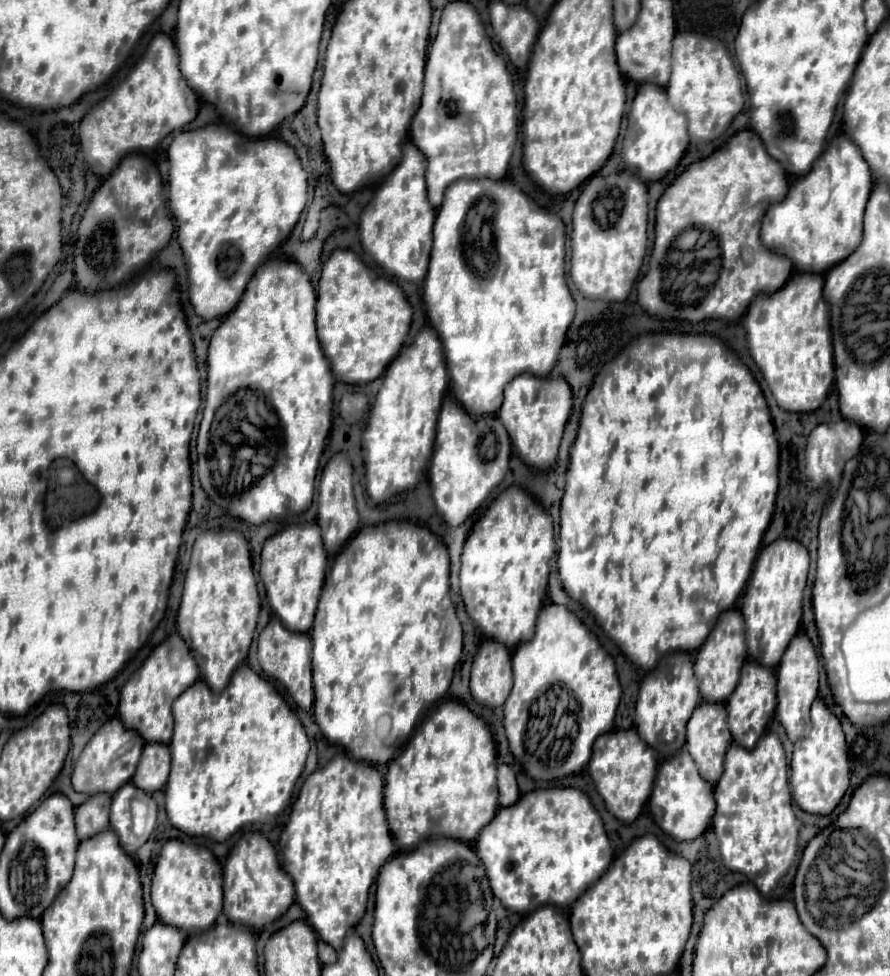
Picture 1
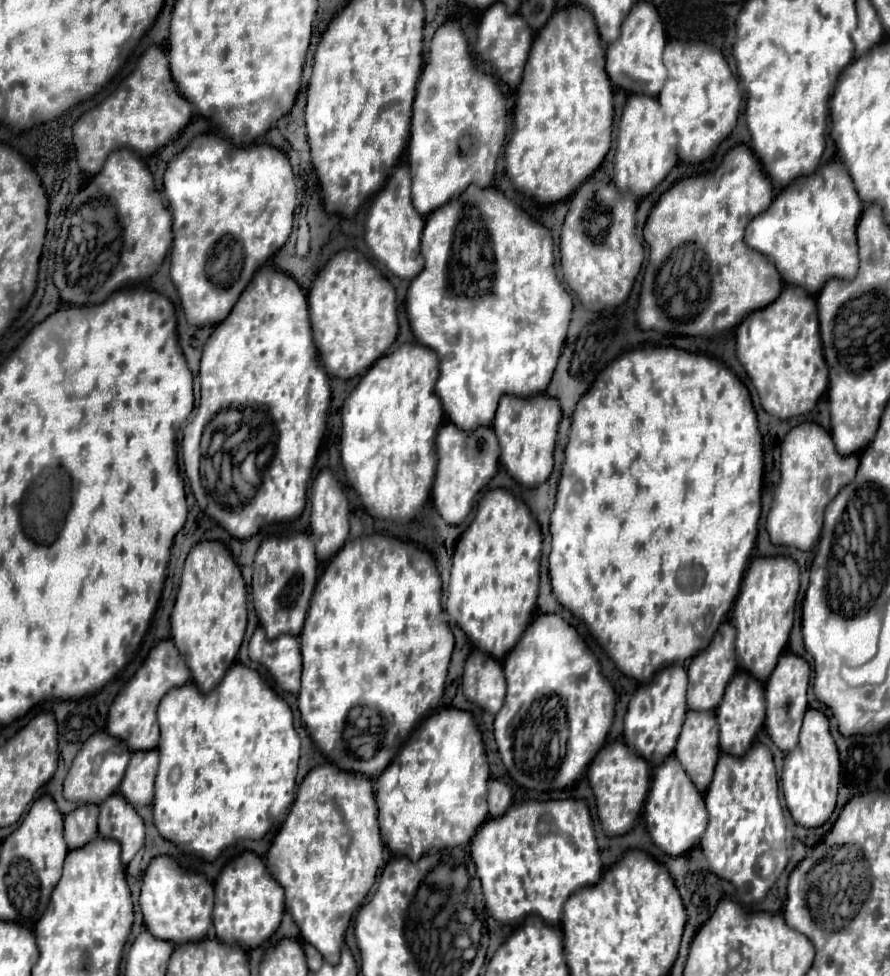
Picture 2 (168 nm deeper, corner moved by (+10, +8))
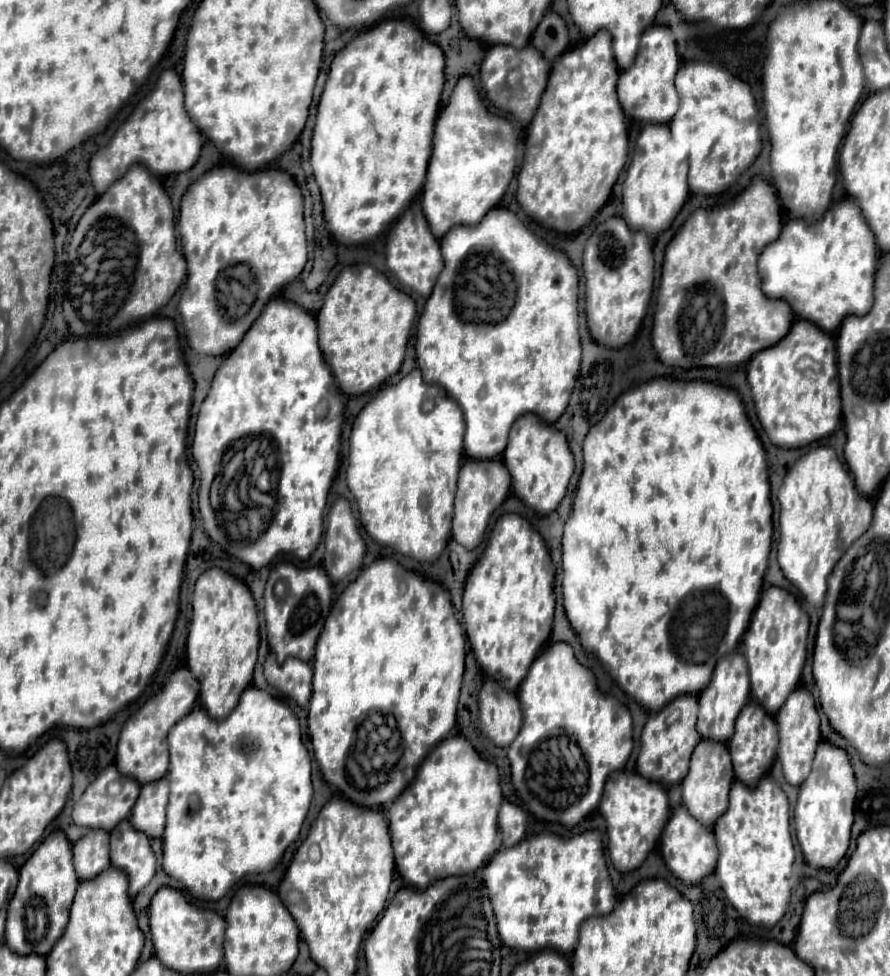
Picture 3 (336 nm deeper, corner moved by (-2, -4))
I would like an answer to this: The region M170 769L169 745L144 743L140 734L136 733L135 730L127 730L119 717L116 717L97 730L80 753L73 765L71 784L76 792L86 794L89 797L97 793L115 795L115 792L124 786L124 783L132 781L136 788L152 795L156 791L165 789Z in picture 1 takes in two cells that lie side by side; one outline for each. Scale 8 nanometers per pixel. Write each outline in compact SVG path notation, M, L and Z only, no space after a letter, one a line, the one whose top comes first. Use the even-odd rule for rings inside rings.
M119 717L109 720L93 734L88 745L84 748L71 772L73 789L88 797L97 793L115 795L115 792L132 780L137 770L144 748L144 740L135 730L127 730Z
M145 743L132 784L147 794L164 790L171 769L169 745Z

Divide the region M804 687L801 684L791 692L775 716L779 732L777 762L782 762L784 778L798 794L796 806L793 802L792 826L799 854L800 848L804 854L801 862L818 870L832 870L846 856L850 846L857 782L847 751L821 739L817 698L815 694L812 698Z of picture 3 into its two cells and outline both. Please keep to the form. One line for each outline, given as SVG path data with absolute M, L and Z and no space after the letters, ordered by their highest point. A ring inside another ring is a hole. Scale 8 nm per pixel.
M801 684L794 692L791 692L790 697L786 699L786 703L783 704L775 716L779 732L777 762L778 764L782 762L784 778L786 778L786 782L790 782L794 786L794 790L799 789L799 786L808 778L817 746L822 740L817 698L815 694L814 698L812 698L812 694L804 687L805 685Z
M821 740L815 752L811 772L799 789L795 790L795 793L798 794L798 802L796 802L796 806L793 802L792 826L799 854L800 848L804 854L801 862L818 870L836 869L836 864L846 856L850 846L850 829L853 827L855 819L855 801L857 799L857 782L847 751L834 746L829 741Z

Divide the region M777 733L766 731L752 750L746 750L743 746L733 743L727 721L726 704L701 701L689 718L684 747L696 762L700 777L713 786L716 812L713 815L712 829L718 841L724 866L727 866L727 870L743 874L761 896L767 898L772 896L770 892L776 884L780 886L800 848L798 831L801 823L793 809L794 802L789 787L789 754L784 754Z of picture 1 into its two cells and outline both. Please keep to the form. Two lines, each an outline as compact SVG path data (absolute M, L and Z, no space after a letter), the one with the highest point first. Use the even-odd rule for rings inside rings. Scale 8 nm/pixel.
M701 701L694 709L687 724L685 750L691 754L700 773L700 777L714 787L719 782L725 769L725 757L733 743L732 733L727 721L725 703L710 703Z
M766 731L763 736L760 737L756 746L753 747L752 750L746 750L743 746L737 746L735 743L732 743L728 749L728 753L725 757L725 769L723 774L721 774L719 782L716 783L713 787L714 798L716 802L716 812L713 815L713 824L712 829L714 829L714 833L716 835L716 839L718 841L719 852L724 866L727 866L727 870L732 872L737 872L743 874L749 883L752 883L756 890L761 894L762 897L770 898L772 894L772 890L774 890L774 886L778 884L780 886L781 881L786 876L786 872L790 870L790 867L795 861L796 853L799 850L799 828L800 821L795 813L793 797L791 797L791 787L789 787L789 754L784 754L784 748L782 748L782 742L778 740L778 736L776 736L778 732L774 731Z

